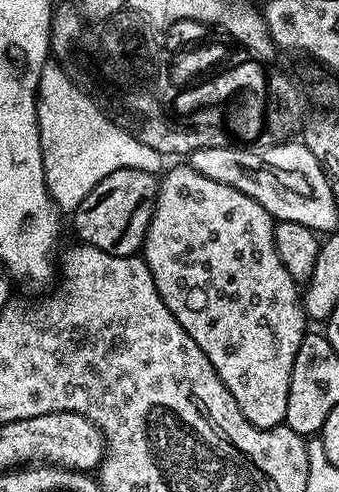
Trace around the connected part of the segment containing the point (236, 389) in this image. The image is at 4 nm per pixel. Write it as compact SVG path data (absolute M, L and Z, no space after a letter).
M189 164L174 166L161 175L158 184L158 195L154 201L154 211L152 220L148 224L146 242L143 244L140 254L145 258L148 268L152 272L152 278L156 284L156 290L168 304L168 312L176 316L180 328L200 344L200 352L208 356L212 368L224 380L224 388L232 392L232 400L244 412L244 420L248 424L256 424L256 428L270 430L274 426L283 425L286 421L288 412L288 388L292 384L292 364L296 364L296 352L300 352L300 344L308 332L308 319L306 311L302 308L299 283L295 282L292 276L288 276L288 268L280 264L280 252L276 252L276 240L274 239L275 219L268 213L263 206L256 204L252 196L244 196L244 192L236 192L236 188L228 188L228 184L220 184L220 180L212 180L209 176L204 176L201 172L196 172Z

